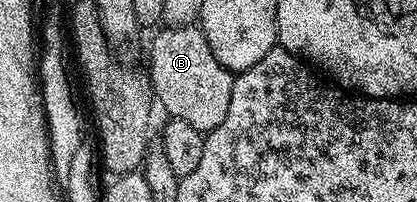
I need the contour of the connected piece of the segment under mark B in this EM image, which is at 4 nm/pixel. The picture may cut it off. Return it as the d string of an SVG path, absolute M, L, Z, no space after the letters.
M165 26L149 48L147 80L152 95L175 120L191 122L195 130L207 134L223 122L231 104L234 73L224 68L211 52L211 46L200 27Z

